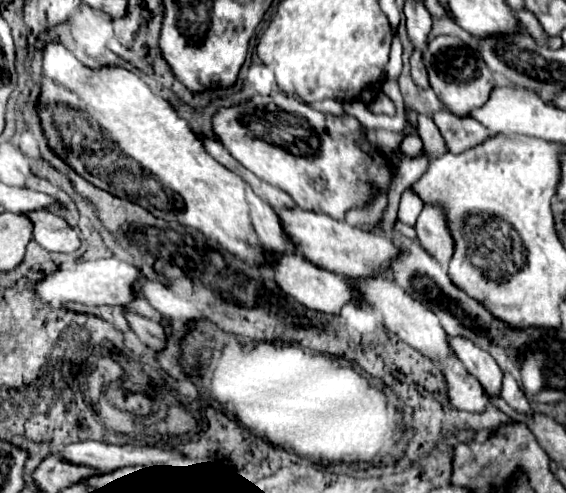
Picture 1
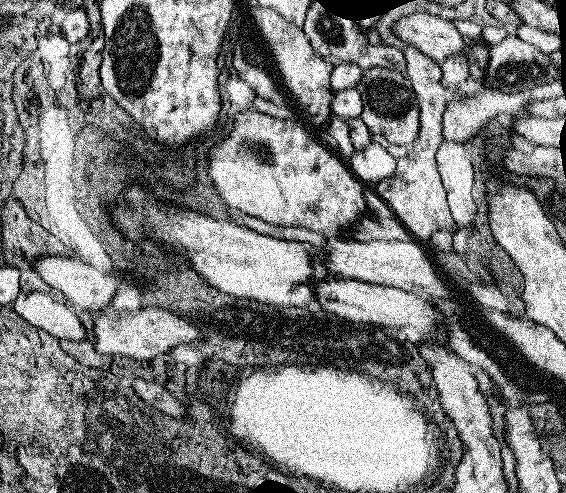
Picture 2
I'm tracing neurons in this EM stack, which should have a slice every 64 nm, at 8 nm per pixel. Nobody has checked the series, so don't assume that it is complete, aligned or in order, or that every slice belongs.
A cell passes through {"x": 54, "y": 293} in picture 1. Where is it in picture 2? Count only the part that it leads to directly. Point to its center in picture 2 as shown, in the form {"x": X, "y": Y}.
{"x": 148, "y": 335}

